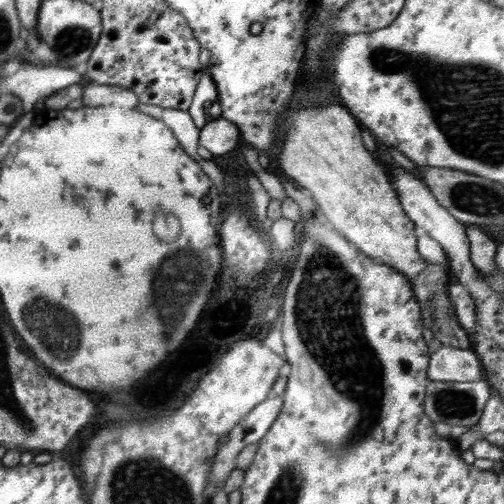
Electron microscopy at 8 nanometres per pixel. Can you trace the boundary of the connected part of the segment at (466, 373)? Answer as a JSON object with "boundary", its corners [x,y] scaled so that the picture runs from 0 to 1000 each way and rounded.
{"boundary":[[[875,687],[855,702],[847,750],[869,758],[937,758],[960,750],[958,726],[937,690],[915,694],[893,687]]]}

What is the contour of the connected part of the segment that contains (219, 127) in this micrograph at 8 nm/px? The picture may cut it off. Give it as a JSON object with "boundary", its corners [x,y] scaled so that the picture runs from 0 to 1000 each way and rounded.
{"boundary":[[[417,234],[395,262],[395,286],[425,310],[448,306],[474,286],[478,266],[470,250],[446,234]]]}

